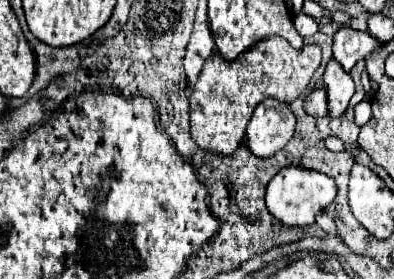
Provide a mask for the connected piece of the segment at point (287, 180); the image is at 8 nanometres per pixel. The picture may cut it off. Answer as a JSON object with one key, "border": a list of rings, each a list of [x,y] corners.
{"border":[[[287,166],[283,168],[267,186],[267,208],[269,212],[287,226],[309,226],[315,222],[315,214],[321,212],[335,200],[337,186],[335,182],[317,170],[307,170],[301,166]]]}

